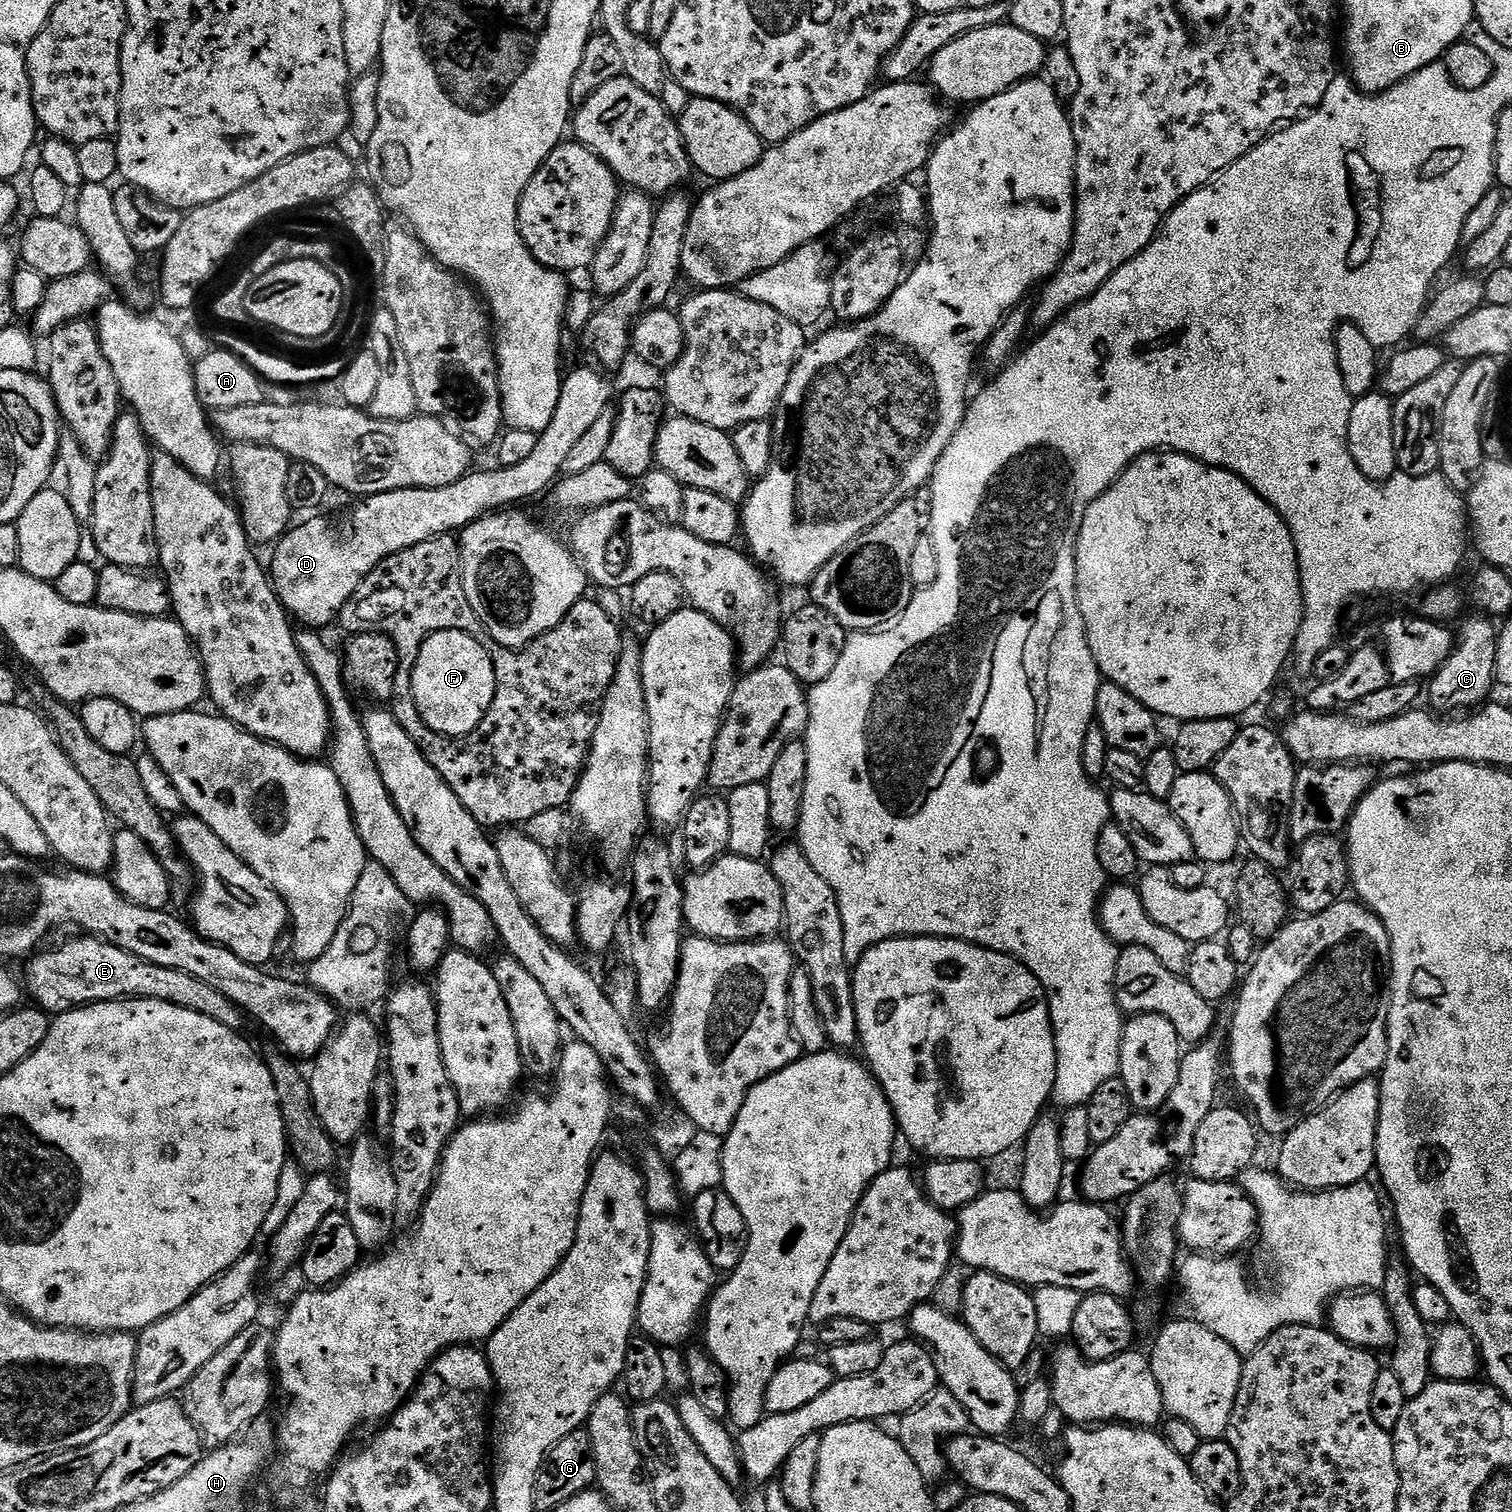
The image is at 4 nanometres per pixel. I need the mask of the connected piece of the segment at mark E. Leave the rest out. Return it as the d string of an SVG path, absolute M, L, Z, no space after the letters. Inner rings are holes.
M80 934L77 937L57 948L45 947L27 961L23 979L27 995L29 992L36 999L33 1000L35 1007L59 1014L86 1004L99 1004L102 1000L161 1000L194 1010L194 1014L206 1014L206 1018L214 1018L227 1028L243 1029L246 1016L242 1009L230 1002L226 994L218 994L214 986L194 978L194 974L170 970L170 966L154 966L154 962L146 962L146 958L138 958L98 936Z

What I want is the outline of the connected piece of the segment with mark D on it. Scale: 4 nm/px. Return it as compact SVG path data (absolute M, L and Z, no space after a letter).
M595 367L592 368L576 368L572 373L565 375L560 381L560 397L558 398L558 407L554 409L554 419L550 421L550 426L546 426L546 430L542 430L538 433L536 441L534 442L534 450L524 461L516 464L515 466L506 466L501 468L499 466L493 467L493 472L476 472L477 470L469 470L466 475L464 475L461 480L454 482L450 486L438 486L437 488L399 488L396 491L386 491L382 494L372 495L361 499L357 504L359 504L352 512L350 518L344 522L334 522L330 518L326 518L324 514L314 514L307 517L302 524L293 525L289 527L287 532L281 536L275 546L273 547L273 554L271 562L268 562L268 572L276 591L276 596L279 598L280 603L283 604L285 609L293 610L296 608L295 619L300 624L305 627L311 627L317 630L323 629L322 626L328 625L331 621L332 623L339 617L340 610L342 606L346 604L353 596L355 590L362 584L362 582L367 578L371 572L381 564L389 556L393 556L396 553L400 553L402 550L409 548L410 546L418 546L418 542L426 542L430 538L435 536L446 536L455 533L457 530L463 530L468 527L469 524L473 524L475 520L481 520L484 516L490 516L493 512L498 512L501 510L511 509L513 506L520 506L523 500L532 500L535 496L540 496L544 491L551 489L553 485L561 479L563 468L566 464L566 457L570 454L570 449L573 448L581 440L582 434L586 434L586 430L590 430L590 425L597 418L602 418L604 412L609 411L610 405L608 404L612 400L612 384L607 380L605 373L603 371L597 370Z

